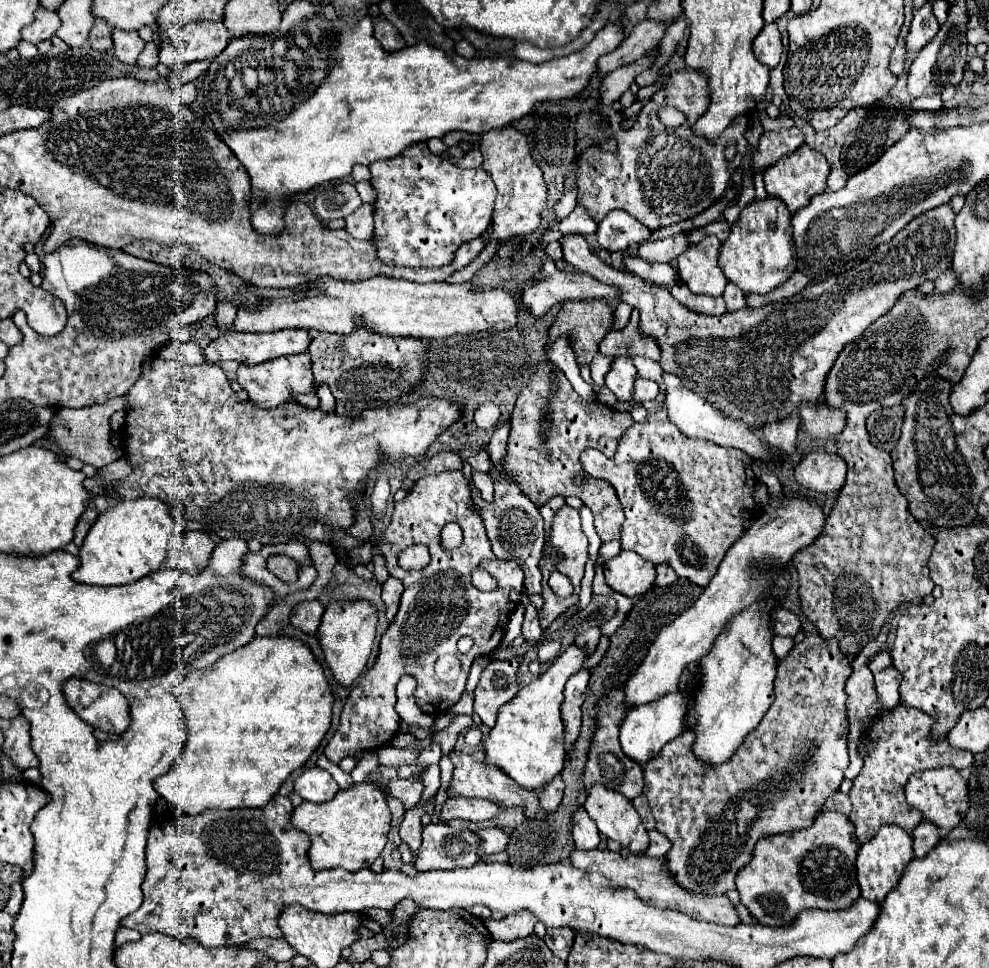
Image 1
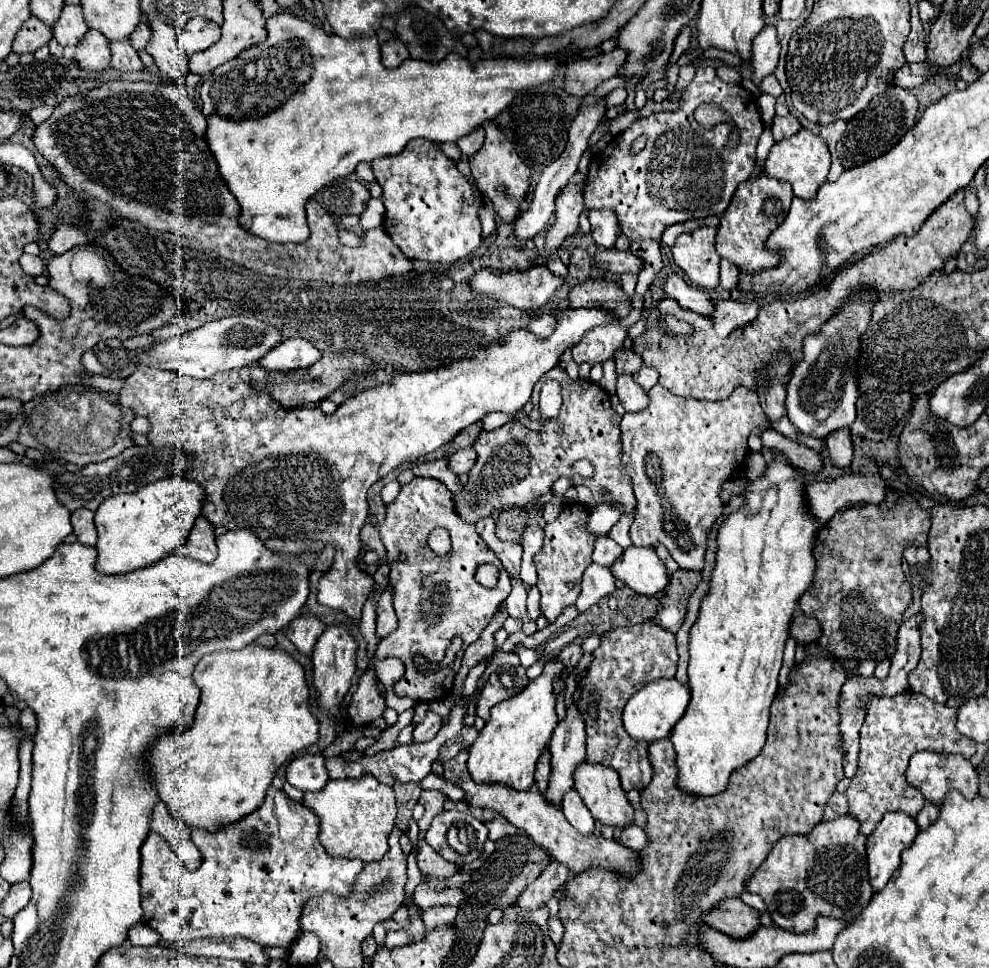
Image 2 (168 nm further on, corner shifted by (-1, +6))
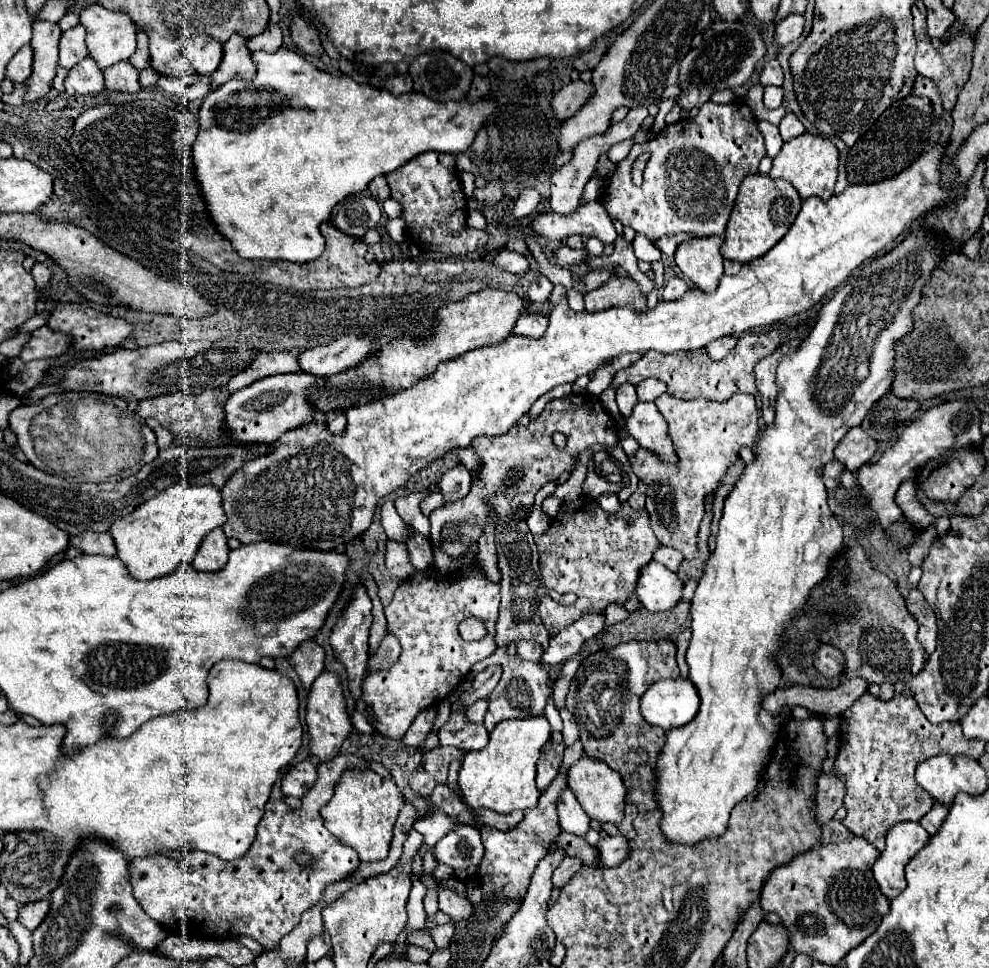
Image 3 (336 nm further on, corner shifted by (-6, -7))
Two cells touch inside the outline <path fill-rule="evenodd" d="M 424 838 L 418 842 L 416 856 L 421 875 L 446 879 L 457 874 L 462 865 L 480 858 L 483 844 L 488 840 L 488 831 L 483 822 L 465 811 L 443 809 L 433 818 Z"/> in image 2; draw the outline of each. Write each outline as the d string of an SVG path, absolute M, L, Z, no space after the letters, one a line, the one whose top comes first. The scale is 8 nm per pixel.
M443 809L433 818L424 838L444 860L461 867L480 858L488 831L483 822L465 811Z
M419 840L418 842L417 863L421 875L424 877L432 876L435 878L450 878L450 875L455 875L460 870L454 862L444 860L441 855L427 844L427 841Z

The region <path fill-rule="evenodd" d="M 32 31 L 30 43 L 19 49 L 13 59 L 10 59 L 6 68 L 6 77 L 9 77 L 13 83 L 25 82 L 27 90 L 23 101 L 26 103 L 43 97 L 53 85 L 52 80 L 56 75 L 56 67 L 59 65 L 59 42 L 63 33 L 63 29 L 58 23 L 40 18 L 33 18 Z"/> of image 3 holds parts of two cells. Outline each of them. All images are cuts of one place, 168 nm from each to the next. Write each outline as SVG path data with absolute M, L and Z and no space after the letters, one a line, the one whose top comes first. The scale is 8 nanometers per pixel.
M33 18L32 40L30 45L34 51L32 75L25 81L27 86L24 102L31 103L48 93L53 85L59 65L59 42L63 29L58 23Z
M30 44L24 45L10 59L6 68L6 77L12 82L25 82L32 75L32 65L34 61L34 51Z

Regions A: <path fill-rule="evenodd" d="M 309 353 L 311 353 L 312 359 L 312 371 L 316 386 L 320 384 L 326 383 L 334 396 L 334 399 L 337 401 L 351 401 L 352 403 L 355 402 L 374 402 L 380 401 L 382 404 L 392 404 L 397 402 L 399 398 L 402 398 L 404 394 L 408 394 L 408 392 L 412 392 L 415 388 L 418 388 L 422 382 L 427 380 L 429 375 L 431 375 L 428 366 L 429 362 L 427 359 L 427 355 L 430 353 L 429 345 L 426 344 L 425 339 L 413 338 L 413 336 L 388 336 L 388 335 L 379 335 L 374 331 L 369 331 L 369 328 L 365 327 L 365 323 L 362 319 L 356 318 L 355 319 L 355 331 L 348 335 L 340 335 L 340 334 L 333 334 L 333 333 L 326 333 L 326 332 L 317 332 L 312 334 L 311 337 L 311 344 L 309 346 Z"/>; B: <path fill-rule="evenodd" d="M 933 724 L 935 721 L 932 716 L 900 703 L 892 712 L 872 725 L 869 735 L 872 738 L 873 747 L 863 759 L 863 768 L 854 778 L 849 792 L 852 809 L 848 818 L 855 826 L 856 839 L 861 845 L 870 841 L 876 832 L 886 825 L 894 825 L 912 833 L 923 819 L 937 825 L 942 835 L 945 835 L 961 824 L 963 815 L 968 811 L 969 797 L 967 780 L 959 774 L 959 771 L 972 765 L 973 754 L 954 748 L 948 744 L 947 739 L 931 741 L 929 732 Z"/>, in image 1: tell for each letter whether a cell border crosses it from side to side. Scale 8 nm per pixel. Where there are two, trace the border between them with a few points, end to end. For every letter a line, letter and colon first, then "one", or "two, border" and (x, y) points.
A: one
B: two, border (958, 771), (951, 766), (923, 769), (907, 780), (903, 787), (905, 801), (923, 818)

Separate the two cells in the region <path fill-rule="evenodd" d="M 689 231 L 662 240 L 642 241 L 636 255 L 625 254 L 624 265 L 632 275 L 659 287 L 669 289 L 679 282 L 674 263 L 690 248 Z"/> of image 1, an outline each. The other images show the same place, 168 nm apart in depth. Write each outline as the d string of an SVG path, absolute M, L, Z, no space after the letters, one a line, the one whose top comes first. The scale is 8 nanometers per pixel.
M689 231L680 232L662 240L642 241L636 250L635 258L648 262L675 263L680 254L690 248Z
M628 254L623 258L627 271L649 284L669 289L679 282L677 267L673 263L648 262Z

